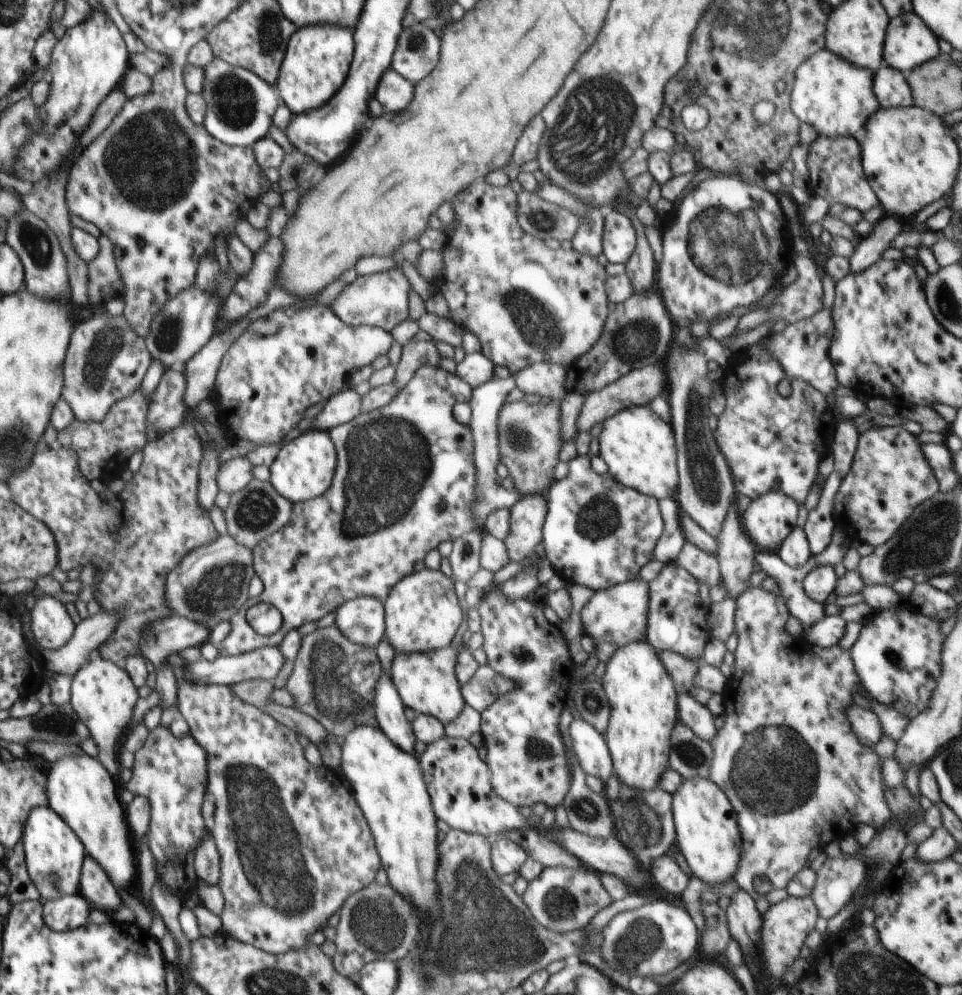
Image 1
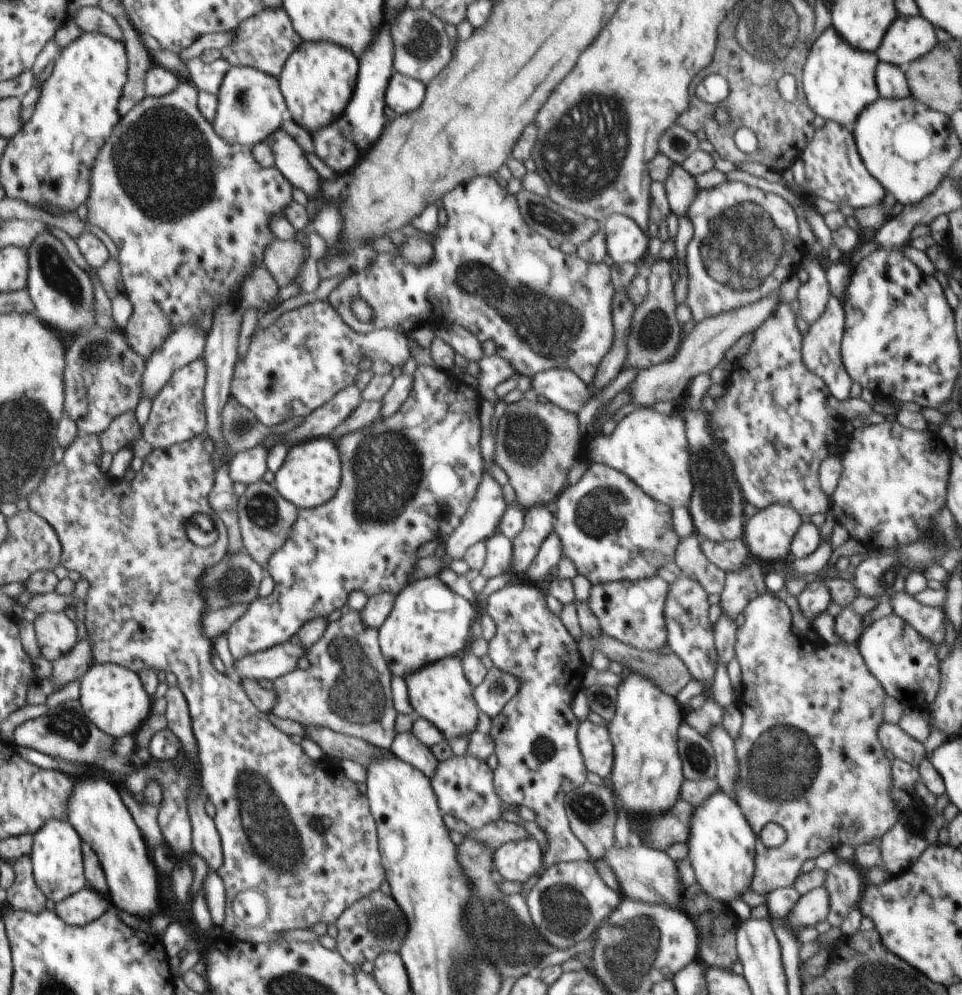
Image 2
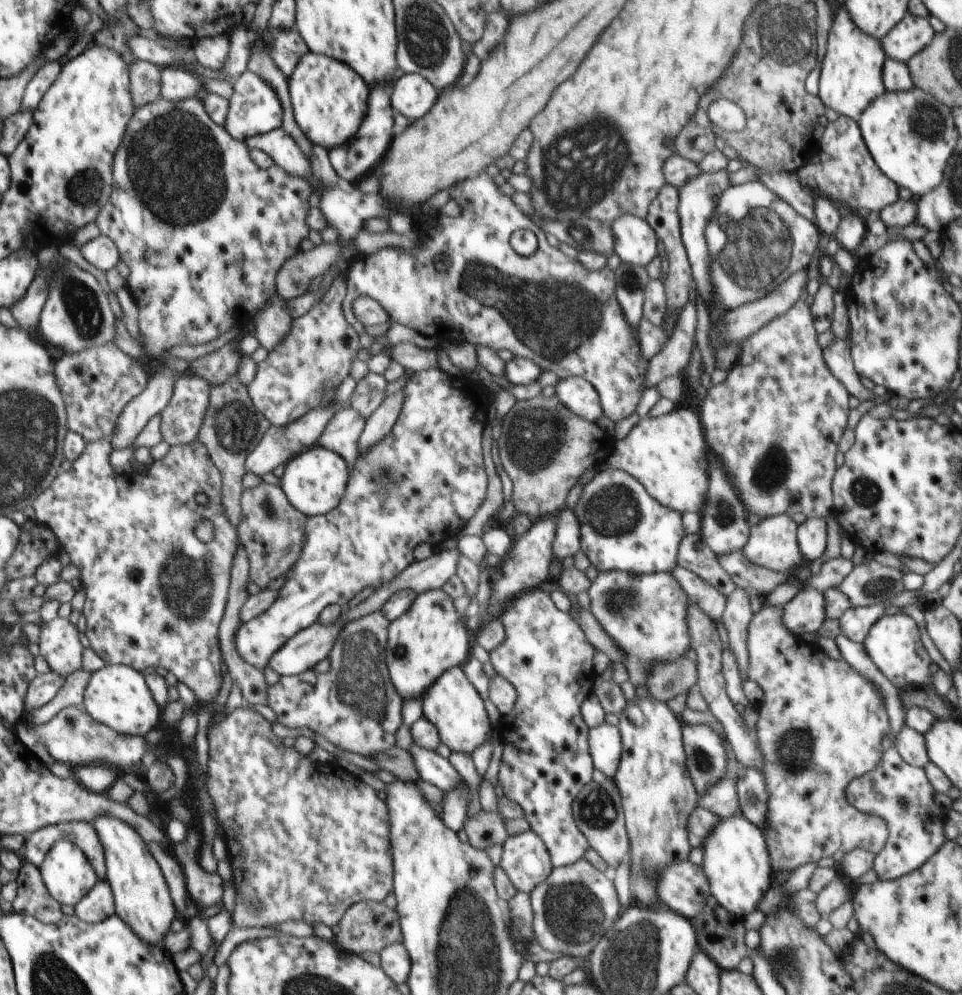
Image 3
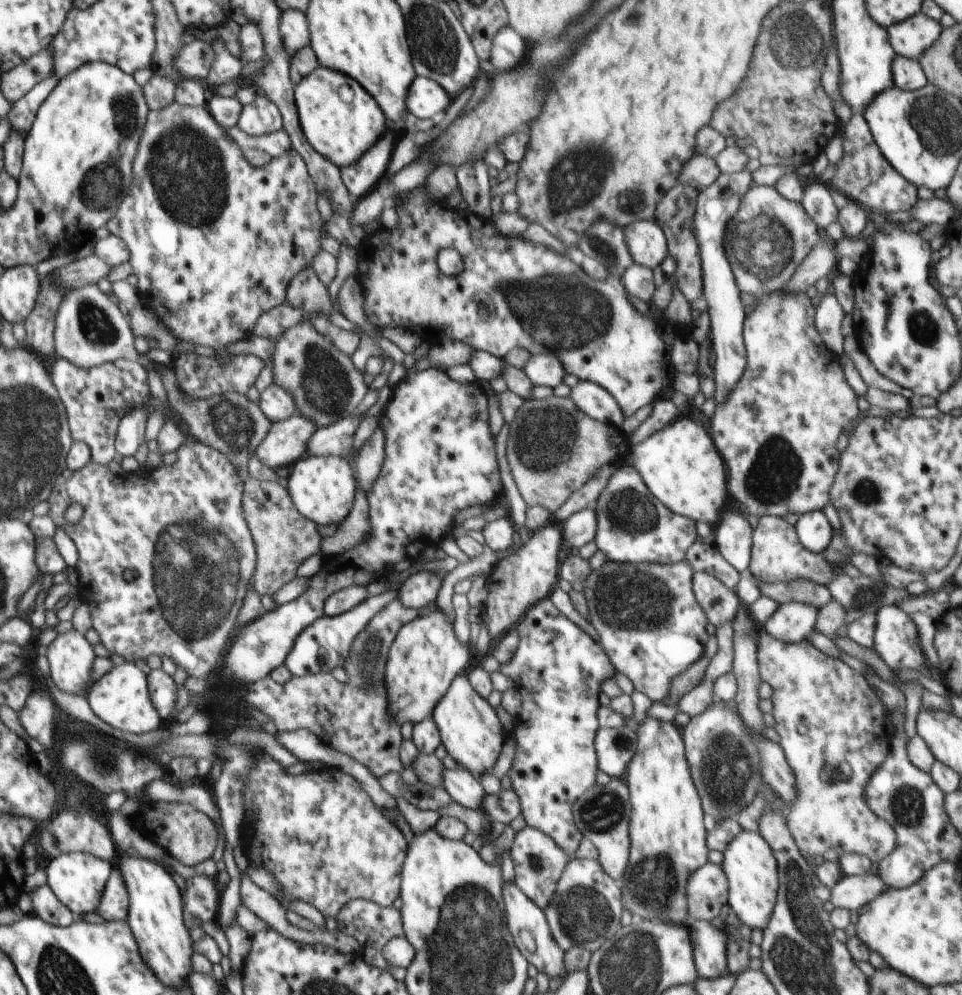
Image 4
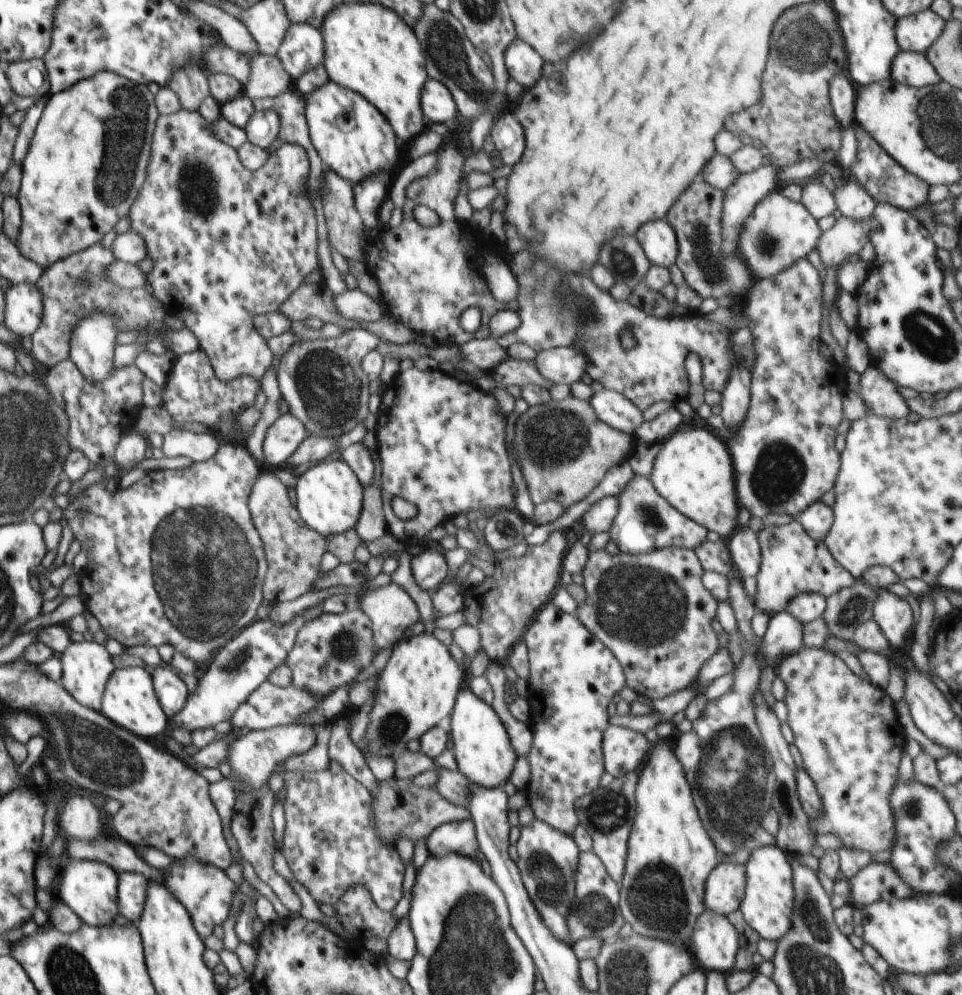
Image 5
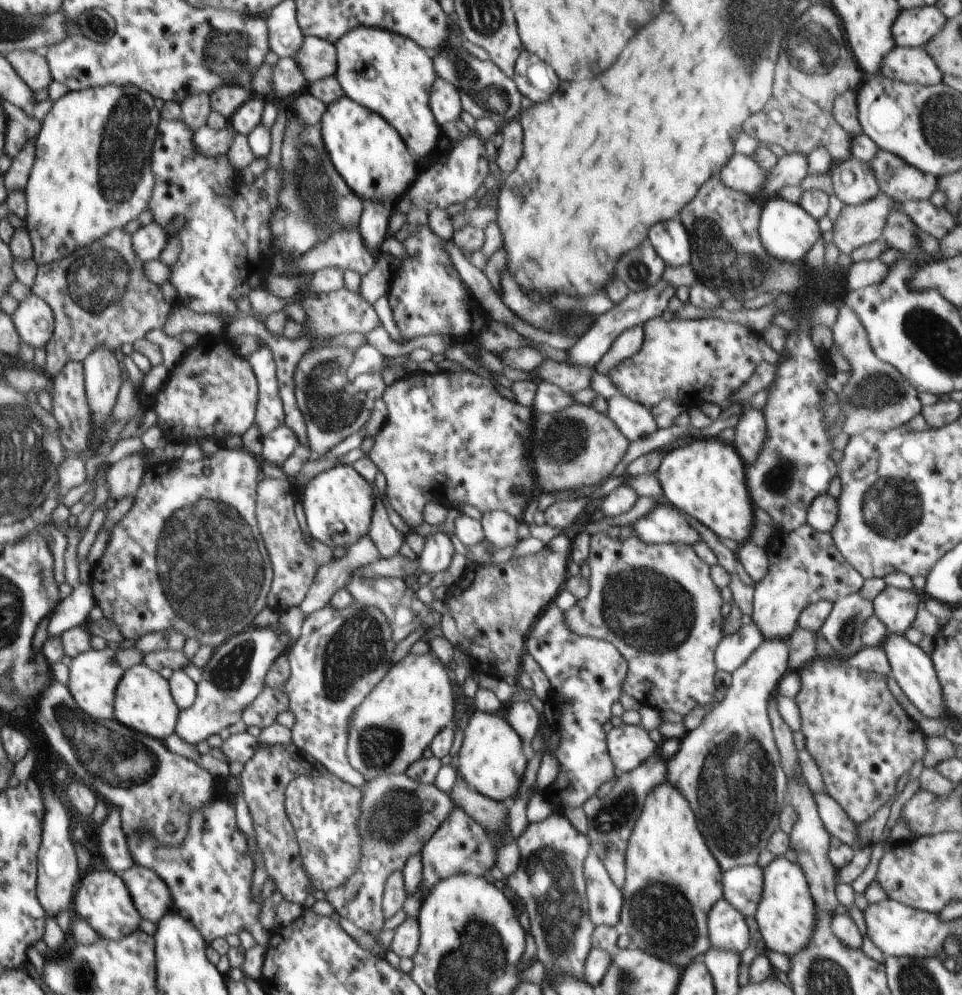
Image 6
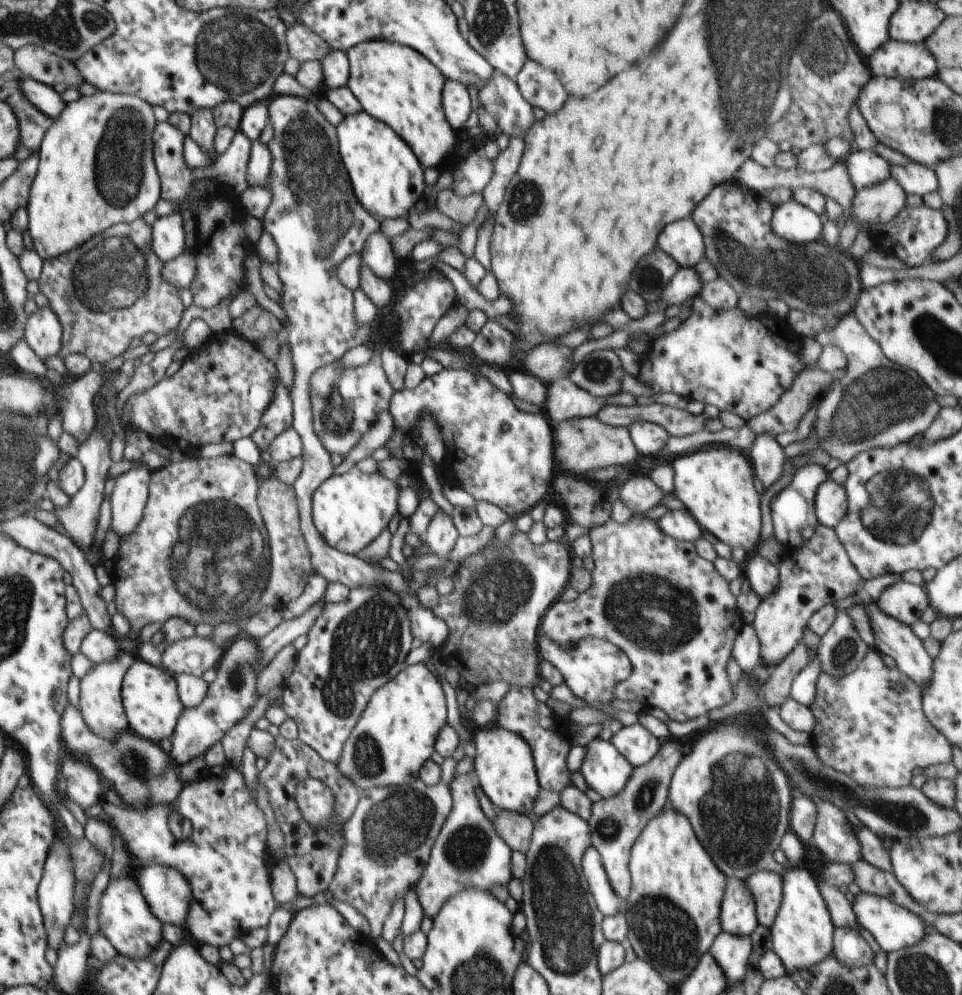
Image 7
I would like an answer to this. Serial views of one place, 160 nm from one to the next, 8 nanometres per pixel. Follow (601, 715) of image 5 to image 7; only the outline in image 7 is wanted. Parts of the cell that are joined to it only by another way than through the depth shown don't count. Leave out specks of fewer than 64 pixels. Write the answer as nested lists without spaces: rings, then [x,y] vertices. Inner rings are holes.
[[[540,632],[537,650],[542,660],[551,662],[563,674],[565,683],[576,696],[597,709],[610,704],[610,700],[616,698],[612,691],[614,685],[621,680],[626,680],[632,672],[628,655],[606,639],[588,637],[578,641],[572,650],[566,651]],[[596,738],[586,747],[588,750],[580,771],[587,786],[603,799],[612,798],[625,787],[636,767],[616,750],[611,740]]]

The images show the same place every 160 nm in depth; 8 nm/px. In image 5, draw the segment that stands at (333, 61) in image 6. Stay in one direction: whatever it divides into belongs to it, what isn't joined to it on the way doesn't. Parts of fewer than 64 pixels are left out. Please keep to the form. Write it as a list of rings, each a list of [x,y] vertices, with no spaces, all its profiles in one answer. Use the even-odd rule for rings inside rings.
[[[290,24],[276,58],[294,80],[306,70],[324,63],[324,40],[319,30],[310,24]]]

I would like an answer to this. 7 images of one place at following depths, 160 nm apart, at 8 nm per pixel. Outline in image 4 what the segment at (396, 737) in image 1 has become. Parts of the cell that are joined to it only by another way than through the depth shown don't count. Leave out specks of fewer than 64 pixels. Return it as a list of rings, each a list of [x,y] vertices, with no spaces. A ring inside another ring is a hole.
[[[460,766],[454,770],[445,768],[444,778],[444,788],[452,800],[469,809],[482,810],[487,793],[480,783],[480,778]]]

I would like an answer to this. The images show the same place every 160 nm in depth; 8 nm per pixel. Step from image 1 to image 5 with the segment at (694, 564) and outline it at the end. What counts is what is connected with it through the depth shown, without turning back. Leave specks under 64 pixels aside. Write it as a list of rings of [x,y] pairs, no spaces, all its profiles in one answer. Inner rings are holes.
[[[705,539],[700,546],[693,550],[700,562],[703,571],[714,571],[718,574],[728,576],[735,574],[735,564],[730,558],[729,549],[722,540],[710,542]]]

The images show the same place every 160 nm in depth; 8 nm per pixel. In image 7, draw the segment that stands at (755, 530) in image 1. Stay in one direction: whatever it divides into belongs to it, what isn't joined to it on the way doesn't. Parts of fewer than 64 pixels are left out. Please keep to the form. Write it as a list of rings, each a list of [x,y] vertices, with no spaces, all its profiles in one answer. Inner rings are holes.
[[[822,524],[817,526],[814,536],[801,547],[786,545],[783,547],[783,555],[779,564],[779,585],[777,589],[765,599],[761,599],[755,610],[756,616],[752,626],[758,635],[760,647],[760,660],[758,666],[776,667],[794,650],[794,647],[802,642],[803,632],[807,627],[810,617],[823,606],[833,605],[840,602],[864,586],[864,580],[856,567],[849,559],[848,551],[840,542],[834,529],[825,527]]]

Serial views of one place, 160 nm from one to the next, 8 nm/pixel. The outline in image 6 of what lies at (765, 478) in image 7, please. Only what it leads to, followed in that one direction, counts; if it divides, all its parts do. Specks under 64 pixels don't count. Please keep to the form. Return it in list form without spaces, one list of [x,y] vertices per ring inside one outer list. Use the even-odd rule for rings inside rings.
[[[744,406],[740,423],[735,427],[735,439],[732,446],[742,457],[746,465],[753,465],[762,452],[767,439],[767,426],[762,411]],[[747,408],[748,410],[744,410]]]

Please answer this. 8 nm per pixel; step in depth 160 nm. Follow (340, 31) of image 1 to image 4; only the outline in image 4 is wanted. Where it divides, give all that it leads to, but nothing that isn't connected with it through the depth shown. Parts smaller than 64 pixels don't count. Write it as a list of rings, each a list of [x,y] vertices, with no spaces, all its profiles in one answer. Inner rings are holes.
[[[318,66],[295,87],[299,121],[312,148],[339,169],[353,165],[391,128],[372,95],[353,78]]]

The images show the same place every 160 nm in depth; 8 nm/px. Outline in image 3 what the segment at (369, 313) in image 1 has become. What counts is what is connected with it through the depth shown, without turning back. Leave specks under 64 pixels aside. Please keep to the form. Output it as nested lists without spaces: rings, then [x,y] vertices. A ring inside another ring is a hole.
[[[487,170],[480,172],[475,177],[462,181],[458,186],[452,188],[451,199],[454,199],[461,207],[462,212],[456,217],[447,217],[438,215],[431,225],[426,224],[426,232],[422,232],[418,236],[419,245],[417,249],[412,253],[403,252],[399,247],[385,247],[377,250],[371,255],[356,256],[350,261],[349,268],[345,274],[345,281],[347,282],[347,293],[344,297],[342,308],[346,320],[354,327],[354,330],[362,335],[366,330],[370,330],[373,336],[380,336],[386,334],[386,330],[392,322],[398,322],[404,326],[413,328],[414,326],[424,326],[424,328],[432,328],[432,330],[440,330],[442,332],[442,341],[446,336],[446,342],[454,343],[467,343],[473,344],[475,347],[488,347],[494,352],[498,350],[510,350],[516,357],[524,357],[533,360],[536,365],[539,366],[543,371],[555,372],[560,379],[568,377],[582,377],[588,382],[592,383],[592,386],[598,391],[600,395],[600,402],[603,408],[604,416],[607,416],[612,422],[617,423],[623,418],[630,416],[635,412],[642,393],[646,390],[645,385],[647,377],[647,368],[649,360],[645,359],[641,353],[639,332],[630,326],[630,323],[626,320],[624,311],[619,305],[616,296],[616,277],[615,272],[612,271],[608,266],[604,267],[599,271],[591,271],[582,266],[582,263],[576,258],[566,256],[560,249],[560,247],[554,247],[546,239],[546,233],[538,227],[538,225],[527,217],[520,209],[512,202],[510,196],[506,196],[498,191],[498,185],[493,181],[493,177],[488,173]],[[522,227],[530,232],[534,232],[537,236],[538,246],[534,253],[525,257],[514,251],[514,248],[509,243],[509,235],[512,229]],[[438,254],[448,255],[451,260],[451,266],[446,272],[438,272],[434,265],[434,258]],[[369,296],[380,303],[380,306],[387,312],[388,320],[379,326],[373,326],[371,328],[363,325],[357,318],[356,315],[352,314],[352,304],[360,297]]]

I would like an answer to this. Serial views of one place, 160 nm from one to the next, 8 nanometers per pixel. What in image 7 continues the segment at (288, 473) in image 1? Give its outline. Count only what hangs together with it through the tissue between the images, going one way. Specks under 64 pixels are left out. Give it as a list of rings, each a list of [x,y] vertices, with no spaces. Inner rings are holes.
[[[354,465],[344,474],[332,475],[316,489],[312,501],[313,523],[331,547],[343,553],[357,555],[380,536],[380,533],[388,527],[388,522],[399,512],[398,497],[399,484],[395,480],[389,480],[382,473],[364,473]]]

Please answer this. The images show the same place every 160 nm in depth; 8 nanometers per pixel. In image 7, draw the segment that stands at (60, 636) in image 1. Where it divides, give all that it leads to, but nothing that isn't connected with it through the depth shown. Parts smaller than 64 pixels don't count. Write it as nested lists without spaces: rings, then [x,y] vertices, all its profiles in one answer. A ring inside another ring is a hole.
[[[121,652],[111,663],[96,663],[80,680],[81,695],[78,708],[95,735],[107,741],[118,741],[125,731],[130,731],[129,719],[125,713],[122,686],[125,674],[135,663],[135,654]]]

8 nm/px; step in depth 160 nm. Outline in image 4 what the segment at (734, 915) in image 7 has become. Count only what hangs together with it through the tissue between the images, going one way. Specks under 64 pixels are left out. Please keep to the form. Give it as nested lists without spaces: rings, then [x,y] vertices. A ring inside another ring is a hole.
[[[712,921],[689,924],[696,970],[702,979],[724,976],[727,970],[727,934]]]

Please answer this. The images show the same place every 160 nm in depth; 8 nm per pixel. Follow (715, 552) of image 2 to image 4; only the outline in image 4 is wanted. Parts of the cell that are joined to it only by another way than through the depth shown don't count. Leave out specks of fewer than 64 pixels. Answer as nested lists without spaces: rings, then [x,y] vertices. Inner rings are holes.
[[[794,579],[787,583],[762,583],[757,580],[761,594],[775,600],[779,605],[804,603],[816,609],[826,606],[832,598],[830,591],[806,579]]]

